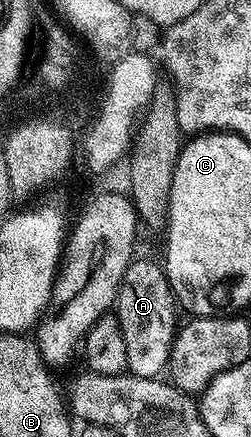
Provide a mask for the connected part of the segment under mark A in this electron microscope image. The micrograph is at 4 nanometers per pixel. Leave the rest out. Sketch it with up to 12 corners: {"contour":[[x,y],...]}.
{"contour":[[133,258],[114,314],[127,374],[168,371],[176,296],[157,260]]}

